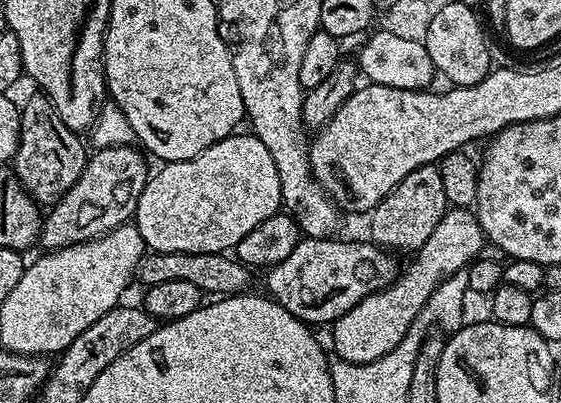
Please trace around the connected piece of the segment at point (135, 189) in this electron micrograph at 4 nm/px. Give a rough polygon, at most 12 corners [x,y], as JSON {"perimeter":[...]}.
{"perimeter":[[94,150],[44,216],[45,251],[124,228],[151,167]]}

